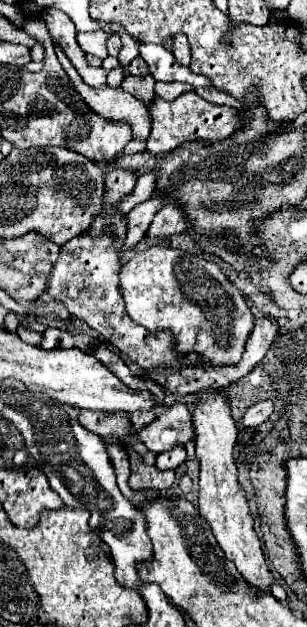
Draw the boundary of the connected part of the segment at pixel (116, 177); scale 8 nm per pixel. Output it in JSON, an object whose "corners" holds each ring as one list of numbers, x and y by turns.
{"corners":[[112,169,106,173,106,203,118,203,130,191,134,189,136,183,136,173,124,171,124,169]]}

